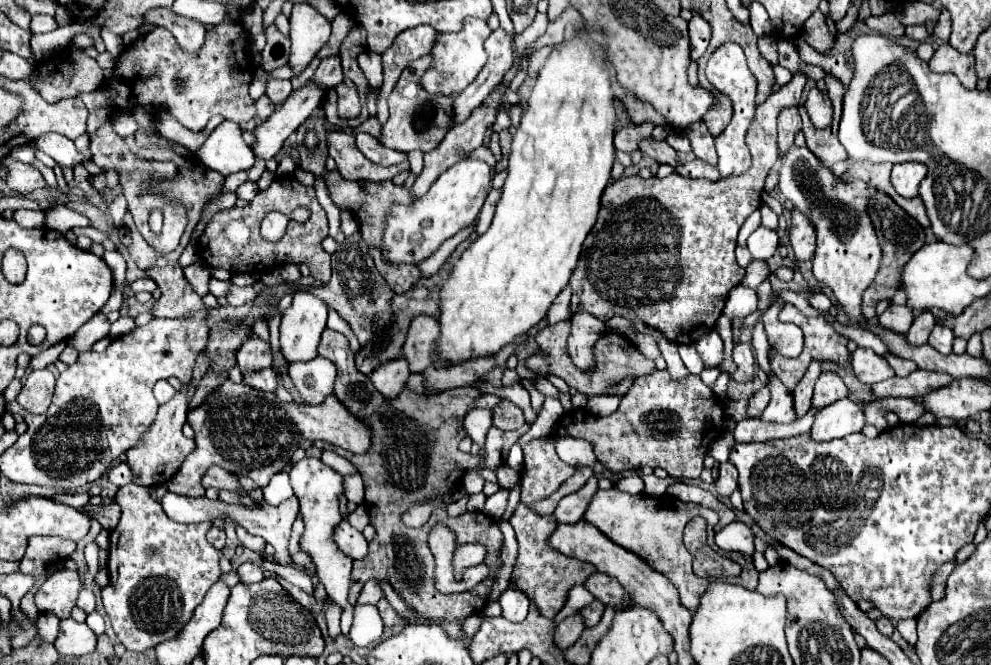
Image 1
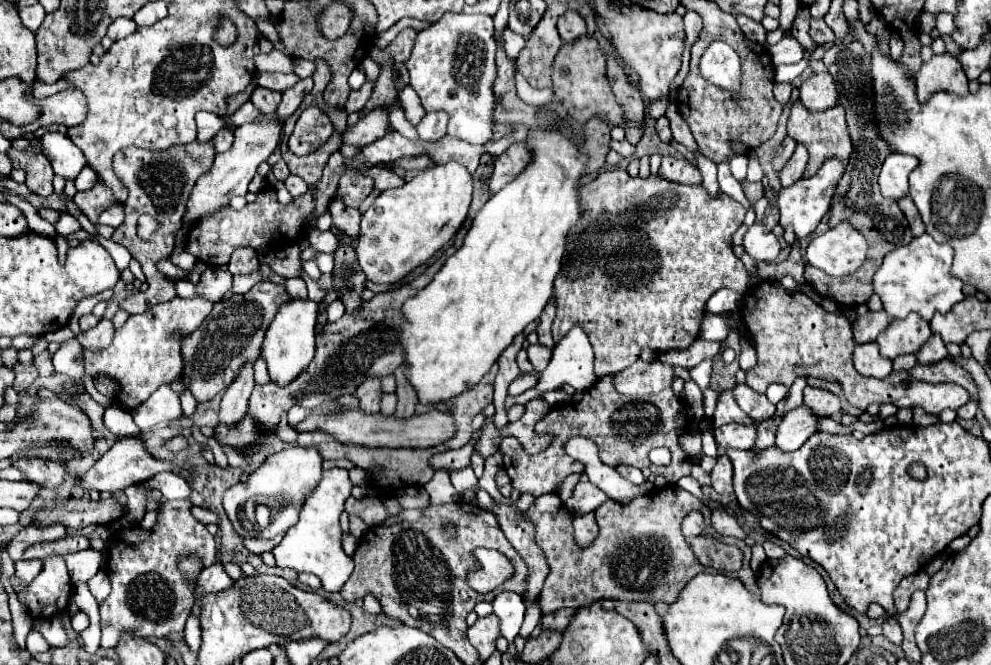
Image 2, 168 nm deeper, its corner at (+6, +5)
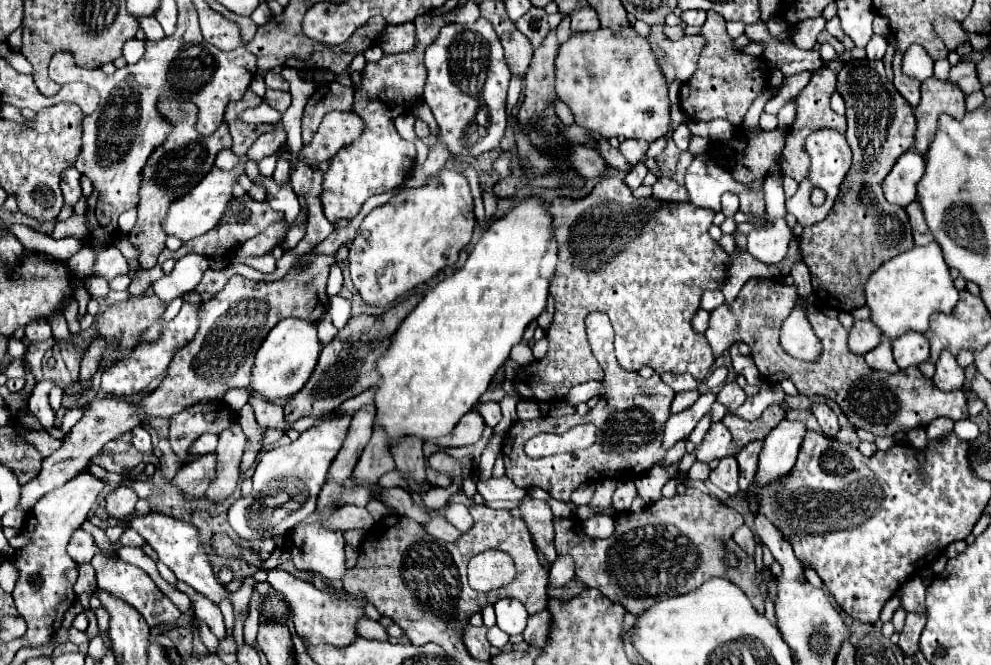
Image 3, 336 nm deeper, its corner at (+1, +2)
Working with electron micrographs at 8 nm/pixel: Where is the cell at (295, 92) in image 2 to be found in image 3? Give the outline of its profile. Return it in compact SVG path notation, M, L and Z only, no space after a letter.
M278 122L278 130L276 130L276 132L266 132L266 134L262 134L262 136L252 144L252 148L246 152L246 158L252 160L252 162L260 162L264 156L276 154L276 152L282 148L284 142L286 142L286 132L284 132L282 122Z

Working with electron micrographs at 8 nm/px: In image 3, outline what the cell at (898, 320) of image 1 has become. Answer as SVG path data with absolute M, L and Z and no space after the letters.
M860 320L854 322L854 326L850 328L850 336L848 336L848 348L854 354L866 354L872 348L876 348L876 344L880 344L882 334L876 330L876 326L868 320Z

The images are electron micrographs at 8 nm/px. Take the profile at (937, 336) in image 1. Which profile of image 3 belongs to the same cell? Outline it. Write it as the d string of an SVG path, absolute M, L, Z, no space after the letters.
M944 350L944 354L940 354L940 360L936 362L936 374L934 374L934 384L940 390L960 390L962 382L964 382L964 370L958 366L956 358Z

